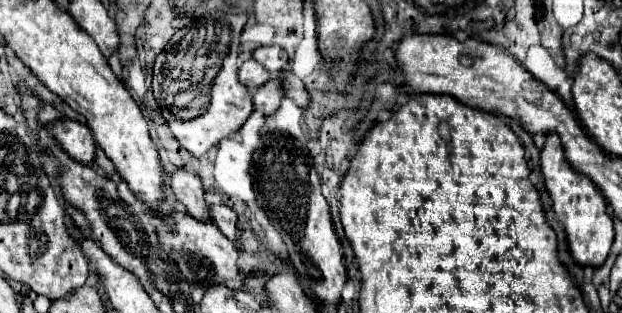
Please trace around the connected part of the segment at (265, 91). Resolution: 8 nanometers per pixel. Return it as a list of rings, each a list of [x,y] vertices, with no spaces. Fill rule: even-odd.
[[[270,79],[268,83],[264,83],[264,85],[260,85],[256,89],[256,93],[252,97],[256,111],[260,111],[264,115],[272,115],[278,109],[278,105],[280,105],[280,93],[276,91],[276,87],[278,87],[278,81]],[[266,109],[272,109],[272,111],[266,111]]]

